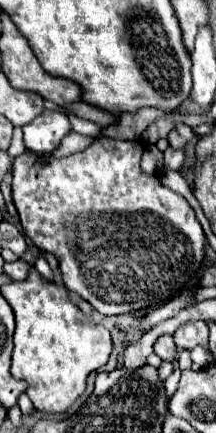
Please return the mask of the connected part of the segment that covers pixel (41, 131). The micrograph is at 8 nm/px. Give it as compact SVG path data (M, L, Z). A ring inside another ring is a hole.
M45 111L33 123L23 127L25 147L33 153L51 153L69 131L71 125L65 115L57 111Z

